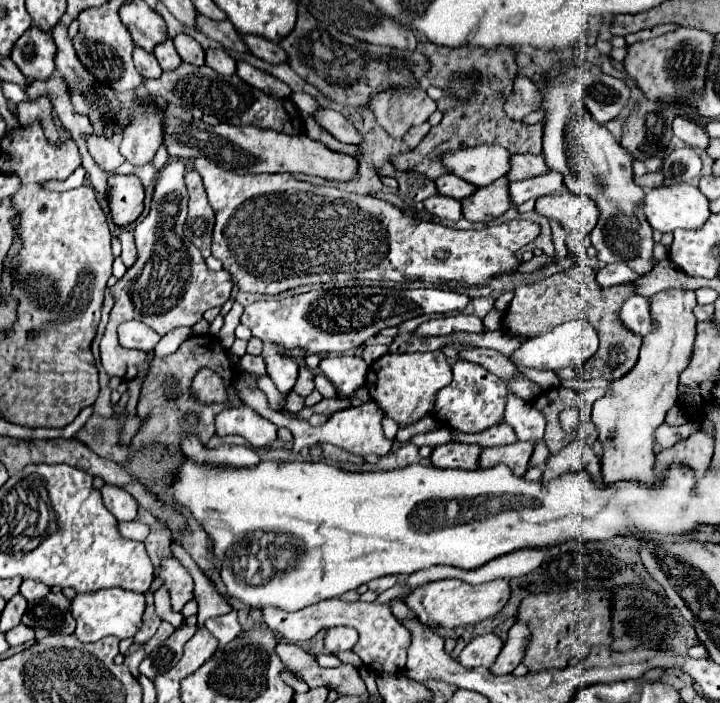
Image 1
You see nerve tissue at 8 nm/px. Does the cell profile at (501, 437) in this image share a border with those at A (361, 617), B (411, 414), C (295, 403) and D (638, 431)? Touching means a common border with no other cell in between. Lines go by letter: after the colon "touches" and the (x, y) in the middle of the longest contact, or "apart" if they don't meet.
A: apart
B: apart
C: apart
D: apart

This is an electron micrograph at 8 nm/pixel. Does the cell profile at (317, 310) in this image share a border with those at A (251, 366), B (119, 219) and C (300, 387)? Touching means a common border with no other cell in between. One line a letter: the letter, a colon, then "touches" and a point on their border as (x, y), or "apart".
A: touches (265, 364)
B: apart
C: touches (297, 376)

